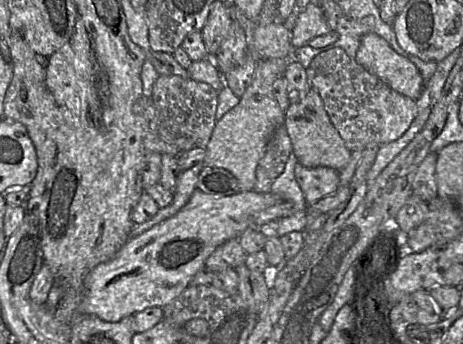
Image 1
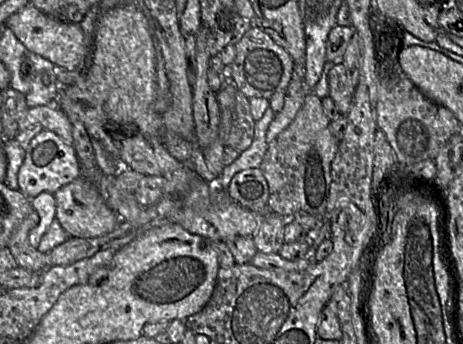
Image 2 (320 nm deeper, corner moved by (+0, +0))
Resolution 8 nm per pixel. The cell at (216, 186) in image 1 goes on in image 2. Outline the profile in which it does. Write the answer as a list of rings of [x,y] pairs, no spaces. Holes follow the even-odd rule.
[[[247,169],[236,173],[226,193],[232,200],[250,211],[268,209],[269,188],[261,169]]]

